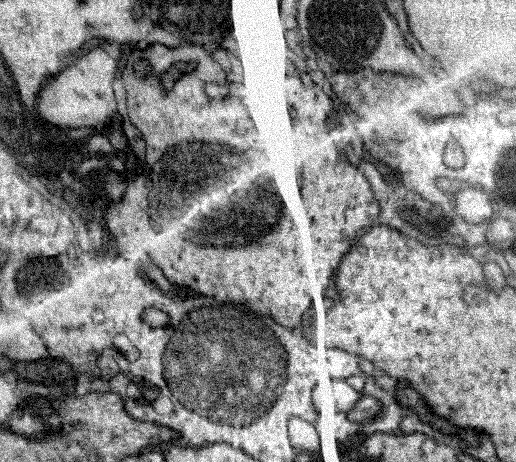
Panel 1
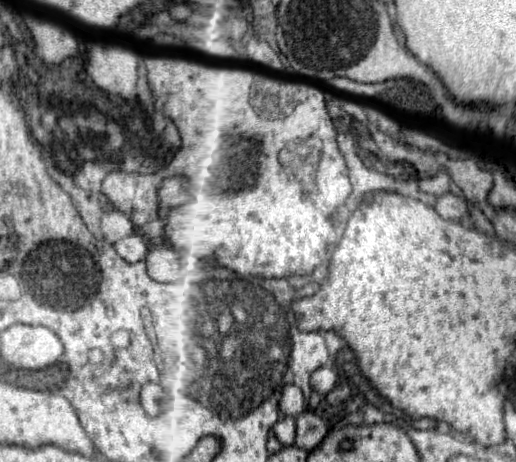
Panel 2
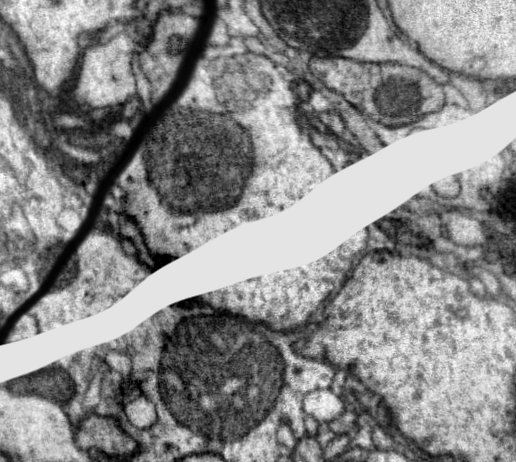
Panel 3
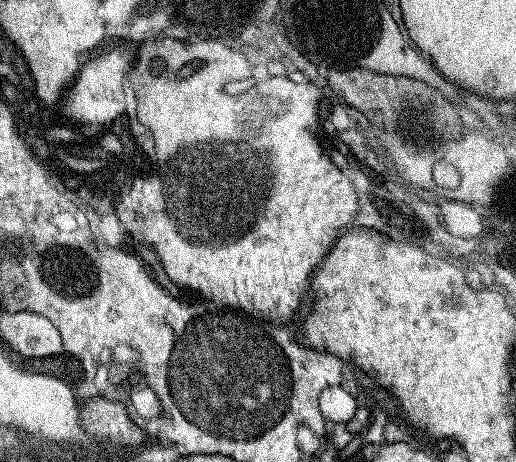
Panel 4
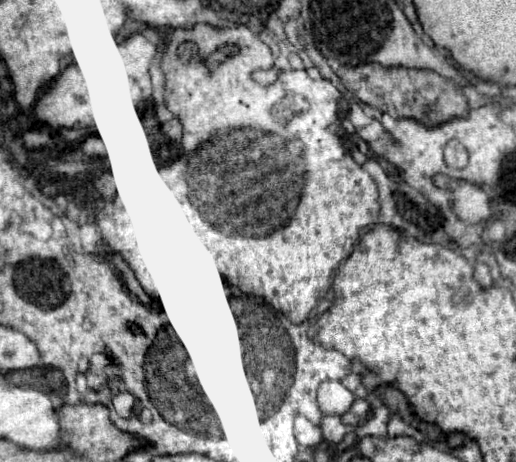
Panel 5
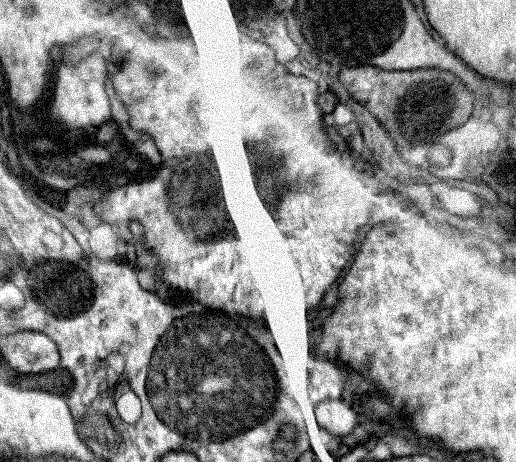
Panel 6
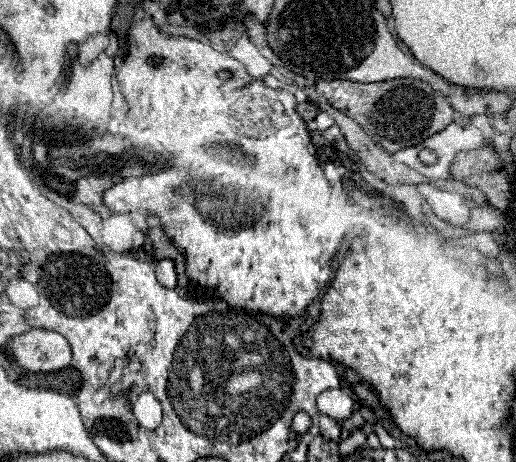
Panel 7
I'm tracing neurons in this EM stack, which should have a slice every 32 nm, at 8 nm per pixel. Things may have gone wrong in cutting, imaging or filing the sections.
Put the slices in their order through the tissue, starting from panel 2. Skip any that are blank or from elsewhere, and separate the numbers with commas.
2, 7, 6, 3, 4, 5, 1

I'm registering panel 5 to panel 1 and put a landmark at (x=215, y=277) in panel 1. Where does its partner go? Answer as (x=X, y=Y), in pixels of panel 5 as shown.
(x=242, y=269)

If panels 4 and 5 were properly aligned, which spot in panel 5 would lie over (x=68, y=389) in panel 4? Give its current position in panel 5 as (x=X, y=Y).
(x=50, y=400)

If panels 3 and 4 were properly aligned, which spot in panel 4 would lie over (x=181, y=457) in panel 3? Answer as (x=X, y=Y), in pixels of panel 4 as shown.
(x=187, y=455)

